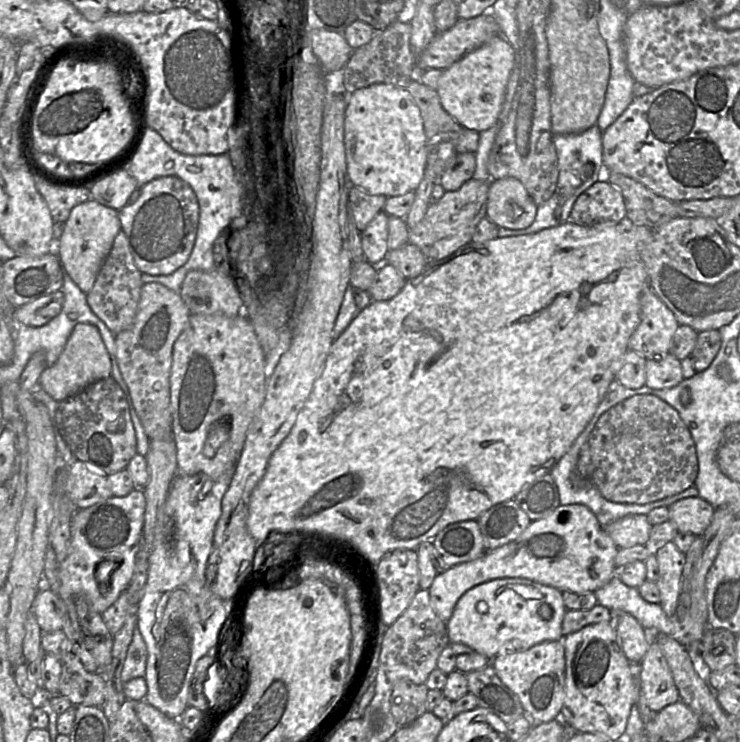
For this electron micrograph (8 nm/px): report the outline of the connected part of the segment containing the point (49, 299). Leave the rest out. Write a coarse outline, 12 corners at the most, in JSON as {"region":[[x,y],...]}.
{"region":[[61,290],[14,309],[13,324],[41,327],[62,309]]}

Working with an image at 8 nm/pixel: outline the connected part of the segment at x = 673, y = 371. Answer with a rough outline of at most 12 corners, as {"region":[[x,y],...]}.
{"region":[[671,353],[646,361],[645,385],[672,388],[683,379]]}

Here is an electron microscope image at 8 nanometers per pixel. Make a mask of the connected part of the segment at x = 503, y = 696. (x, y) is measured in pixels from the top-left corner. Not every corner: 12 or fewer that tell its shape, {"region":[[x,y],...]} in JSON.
{"region":[[491,663],[466,675],[477,706],[505,724],[525,714]]}

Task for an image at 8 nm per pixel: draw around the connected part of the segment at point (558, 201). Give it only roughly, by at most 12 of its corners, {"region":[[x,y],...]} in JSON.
{"region":[[602,132],[552,134],[559,169],[535,220],[498,237],[533,234],[569,221],[577,198],[605,180]]}

